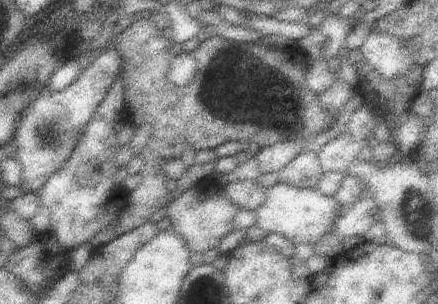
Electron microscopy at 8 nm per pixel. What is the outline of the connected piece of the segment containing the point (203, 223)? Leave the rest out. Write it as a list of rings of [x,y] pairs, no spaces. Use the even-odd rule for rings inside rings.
[[[211,178],[199,181],[195,187],[183,191],[165,208],[166,217],[171,222],[175,233],[183,237],[190,254],[203,254],[207,250],[217,248],[219,241],[233,230],[233,217],[240,211],[235,203],[231,203],[225,195],[223,186],[219,186]]]

